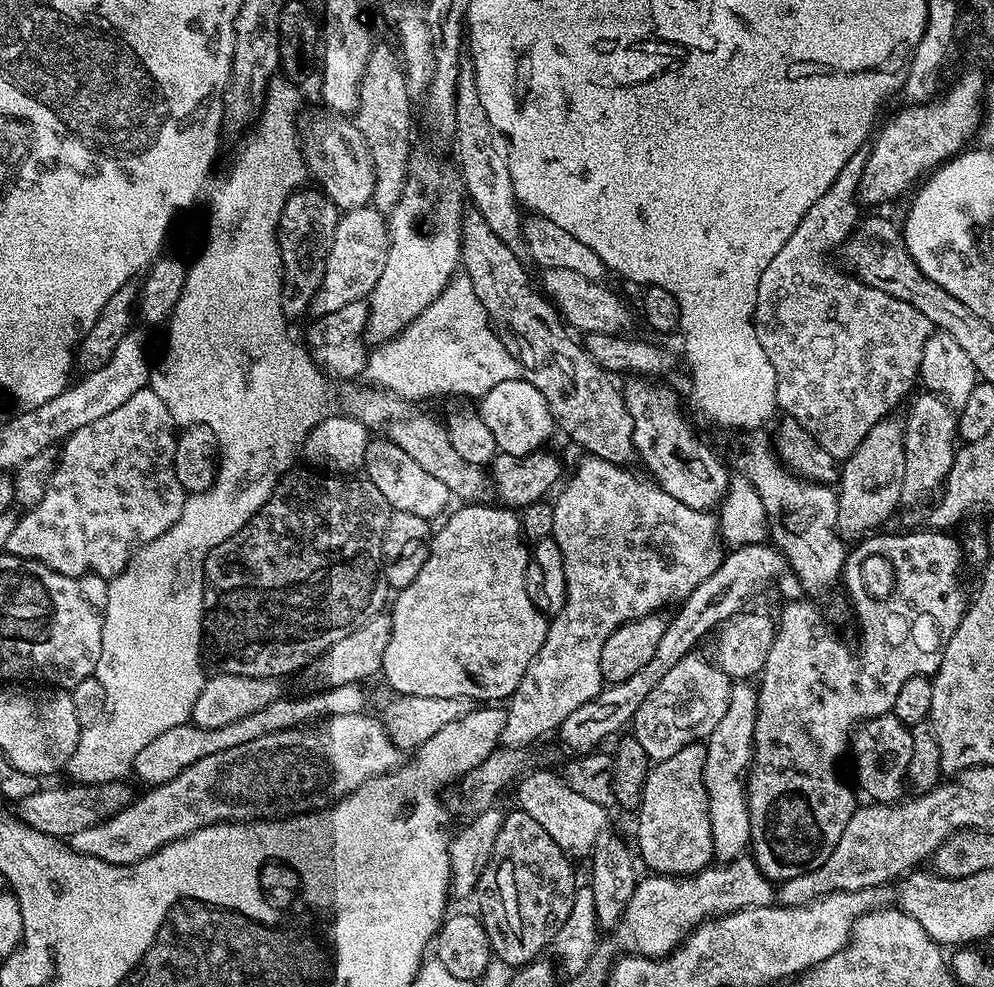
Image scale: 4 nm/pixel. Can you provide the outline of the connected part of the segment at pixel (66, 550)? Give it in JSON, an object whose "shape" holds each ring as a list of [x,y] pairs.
{"shape":[[[150,386],[138,390],[138,394],[131,396],[124,405],[118,406],[118,410],[105,414],[103,418],[98,418],[98,422],[90,422],[90,426],[82,426],[82,430],[74,430],[74,434],[70,434],[68,439],[63,441],[60,449],[60,464],[54,470],[53,478],[50,479],[42,500],[33,508],[27,509],[23,513],[24,517],[21,515],[17,519],[14,530],[10,530],[10,538],[6,538],[3,551],[9,556],[17,556],[23,560],[36,560],[40,564],[45,564],[50,570],[67,576],[87,576],[89,574],[105,578],[117,576],[132,561],[133,555],[139,548],[146,547],[150,542],[154,542],[154,538],[170,530],[170,526],[178,522],[178,514],[182,514],[186,493],[175,476],[177,435],[178,426],[170,418],[170,410],[166,410],[166,402],[162,402],[162,398],[158,398],[158,394],[154,394]]]}

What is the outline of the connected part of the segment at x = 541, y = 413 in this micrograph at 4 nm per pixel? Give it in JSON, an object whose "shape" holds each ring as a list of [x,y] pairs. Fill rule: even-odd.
{"shape":[[[523,378],[507,380],[494,386],[486,395],[479,397],[478,415],[494,434],[496,447],[505,456],[525,456],[541,451],[554,433],[552,415],[546,398],[530,381]]]}

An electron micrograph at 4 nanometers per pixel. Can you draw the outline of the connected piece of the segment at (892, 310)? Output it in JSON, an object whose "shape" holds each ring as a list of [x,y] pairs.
{"shape":[[[867,147],[850,154],[846,166],[838,170],[838,178],[830,182],[830,190],[806,210],[806,218],[798,222],[798,230],[786,238],[786,246],[762,270],[756,295],[756,333],[762,350],[766,350],[766,358],[770,358],[770,366],[774,366],[777,409],[785,417],[796,419],[838,462],[854,454],[858,442],[913,395],[912,387],[920,380],[922,350],[926,350],[926,342],[934,331],[930,318],[922,310],[914,310],[910,302],[874,290],[847,271],[839,272],[828,261],[828,255],[855,233],[862,219],[858,193],[867,161]]]}

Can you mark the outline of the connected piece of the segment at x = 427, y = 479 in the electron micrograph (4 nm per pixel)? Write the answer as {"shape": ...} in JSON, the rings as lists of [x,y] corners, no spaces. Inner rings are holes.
{"shape":[[[379,439],[368,441],[362,465],[363,475],[371,484],[378,486],[378,490],[382,490],[382,498],[386,498],[388,505],[395,511],[418,514],[418,518],[426,518],[430,522],[435,521],[435,516],[443,517],[449,511],[450,503],[446,486],[422,466],[418,466],[418,462],[414,462],[414,458],[410,458],[410,454],[406,454],[406,450],[399,448],[393,440]]]}

